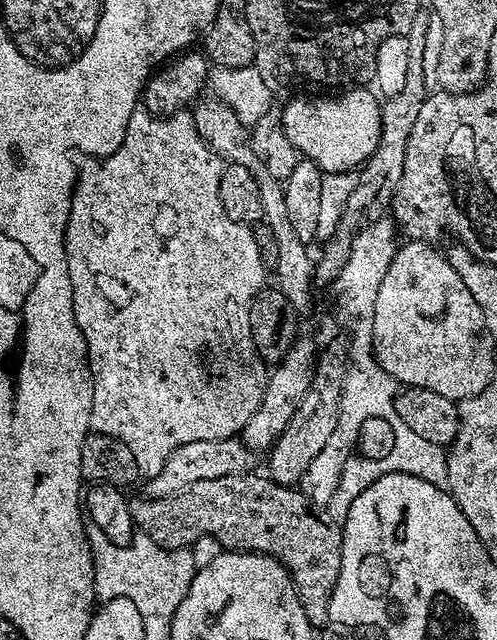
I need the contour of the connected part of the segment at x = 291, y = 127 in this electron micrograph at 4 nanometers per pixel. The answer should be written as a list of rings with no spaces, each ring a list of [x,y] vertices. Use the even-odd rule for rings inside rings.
[[[348,88],[337,93],[340,94],[337,98],[320,98],[314,102],[300,98],[284,110],[281,123],[284,135],[293,148],[299,150],[307,161],[320,167],[325,175],[363,167],[374,148],[378,148],[382,102],[371,89],[364,89],[368,88]]]

